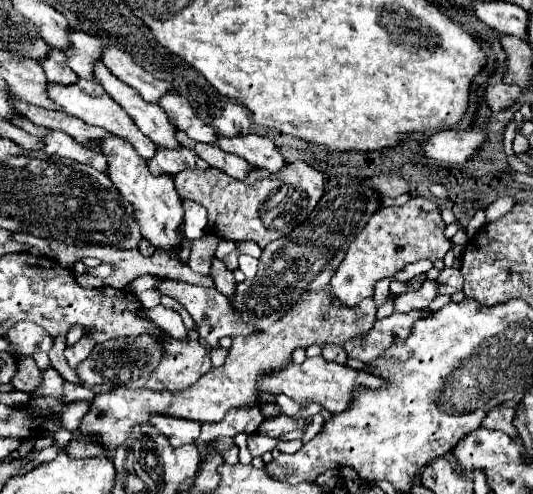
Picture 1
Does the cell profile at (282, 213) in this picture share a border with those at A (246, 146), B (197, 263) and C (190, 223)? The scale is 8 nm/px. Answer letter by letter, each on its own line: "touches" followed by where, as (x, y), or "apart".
A: touches (268, 170)
B: touches (213, 235)
C: touches (203, 207)

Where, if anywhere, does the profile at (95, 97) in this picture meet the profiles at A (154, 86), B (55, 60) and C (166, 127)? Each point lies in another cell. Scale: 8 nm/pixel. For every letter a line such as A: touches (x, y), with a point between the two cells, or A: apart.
A: apart
B: touches (63, 84)
C: touches (127, 113)

